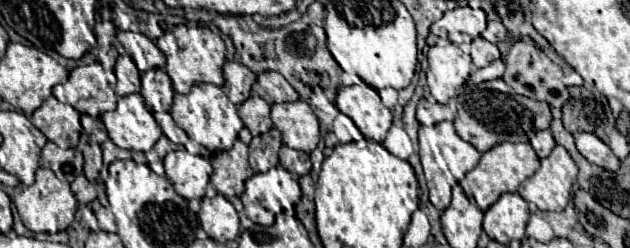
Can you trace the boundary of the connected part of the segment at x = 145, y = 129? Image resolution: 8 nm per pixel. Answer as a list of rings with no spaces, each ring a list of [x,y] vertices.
[[[139,93],[117,99],[117,109],[101,117],[109,139],[123,149],[149,151],[163,135]]]

